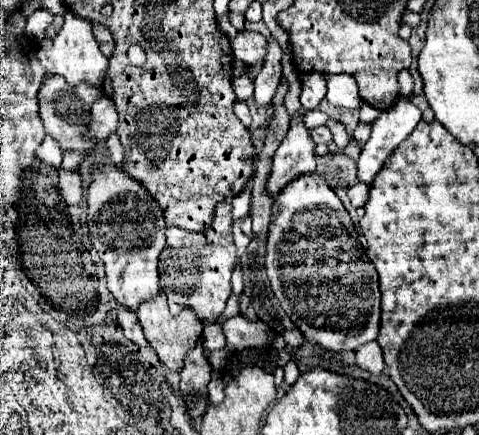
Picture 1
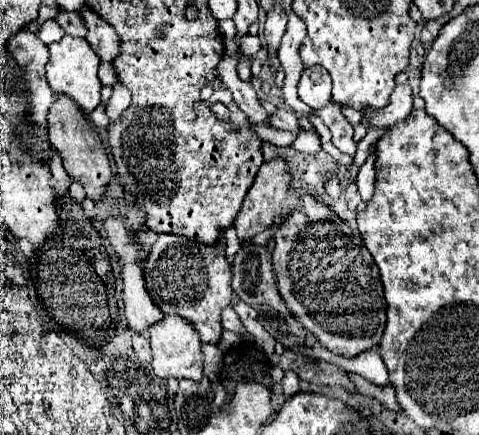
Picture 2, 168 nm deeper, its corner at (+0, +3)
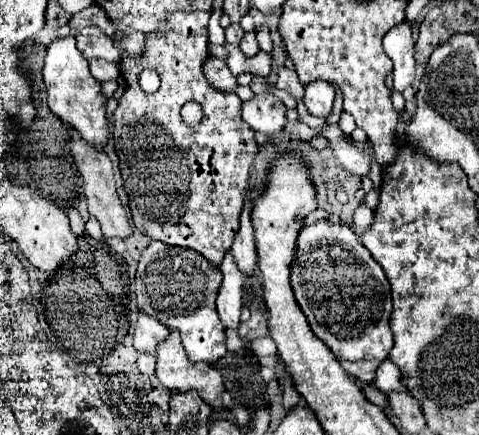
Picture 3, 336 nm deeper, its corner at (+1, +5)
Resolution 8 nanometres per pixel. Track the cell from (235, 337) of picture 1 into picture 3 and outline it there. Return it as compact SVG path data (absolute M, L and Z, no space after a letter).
M226 251L226 257L220 265L220 271L224 273L222 285L218 289L218 315L226 329L236 329L240 325L240 303L242 303L242 271L238 265L234 265L234 257L230 251Z

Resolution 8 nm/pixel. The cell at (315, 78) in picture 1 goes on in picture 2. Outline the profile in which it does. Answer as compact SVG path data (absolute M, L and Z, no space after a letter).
M315 65L303 71L299 81L299 97L311 109L323 109L331 103L331 77L329 73Z

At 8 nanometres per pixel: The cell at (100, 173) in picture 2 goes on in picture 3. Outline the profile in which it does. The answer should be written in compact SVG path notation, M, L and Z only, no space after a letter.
M68 129L70 133L70 141L68 141L68 149L70 155L74 159L74 165L78 169L78 173L82 175L82 187L84 187L84 195L88 197L88 211L92 217L98 219L102 233L108 237L128 237L132 233L130 229L130 221L128 215L124 211L124 207L120 205L120 199L116 195L116 183L114 183L114 169L112 169L112 161L108 159L108 155L92 145L88 145L80 133L76 129Z

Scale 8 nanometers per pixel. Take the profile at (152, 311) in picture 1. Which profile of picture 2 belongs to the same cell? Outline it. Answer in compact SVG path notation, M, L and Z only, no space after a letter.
M167 315L159 323L149 327L149 341L153 349L153 373L161 379L191 379L201 381L203 379L203 353L201 353L201 341L195 333L195 327L187 323L179 315Z

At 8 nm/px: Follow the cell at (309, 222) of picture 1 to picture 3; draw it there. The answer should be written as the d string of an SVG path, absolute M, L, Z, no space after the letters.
M322 219L302 227L290 265L290 285L314 335L324 341L340 365L362 383L372 383L374 371L392 349L388 319L392 313L390 285L382 267L344 223Z

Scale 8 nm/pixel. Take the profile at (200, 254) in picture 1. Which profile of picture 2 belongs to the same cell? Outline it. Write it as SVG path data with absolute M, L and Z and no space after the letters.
M159 235L159 239L155 241L155 245L151 247L149 257L145 259L145 287L153 299L153 303L163 311L163 315L181 315L183 319L187 319L195 331L199 333L201 343L217 343L221 337L221 311L223 307L227 307L231 303L231 267L227 263L225 257L225 245L223 245L223 237L219 239L217 245L207 247L203 243L195 243L187 237L179 237L179 235Z

